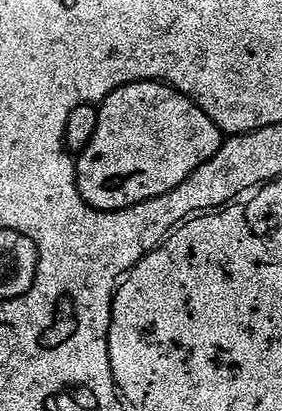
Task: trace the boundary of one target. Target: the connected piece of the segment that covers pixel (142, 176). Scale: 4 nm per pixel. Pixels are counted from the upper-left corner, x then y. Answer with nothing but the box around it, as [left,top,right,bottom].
[75,80,225,212]

